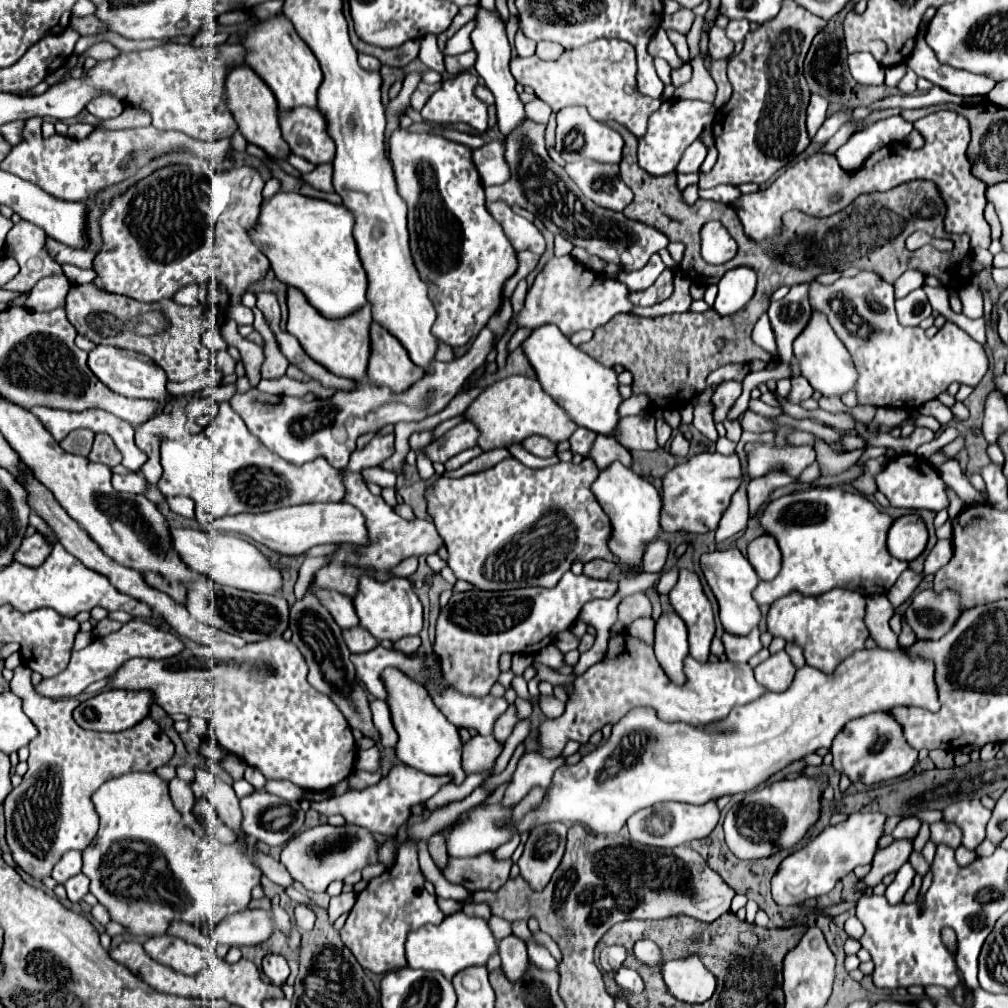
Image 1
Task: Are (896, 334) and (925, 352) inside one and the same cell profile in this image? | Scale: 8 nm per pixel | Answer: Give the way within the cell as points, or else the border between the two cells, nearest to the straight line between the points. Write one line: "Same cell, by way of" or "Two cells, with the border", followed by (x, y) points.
Same cell, by way of (910, 357)

